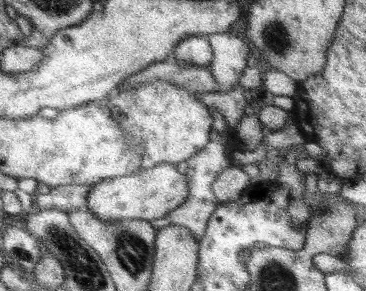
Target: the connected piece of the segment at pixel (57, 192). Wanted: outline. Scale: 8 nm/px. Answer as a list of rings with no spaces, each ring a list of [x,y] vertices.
[[[94,183],[91,185],[59,185],[51,188],[49,193],[40,194],[34,202],[40,210],[54,208],[68,212],[84,206],[87,193],[94,186]]]

